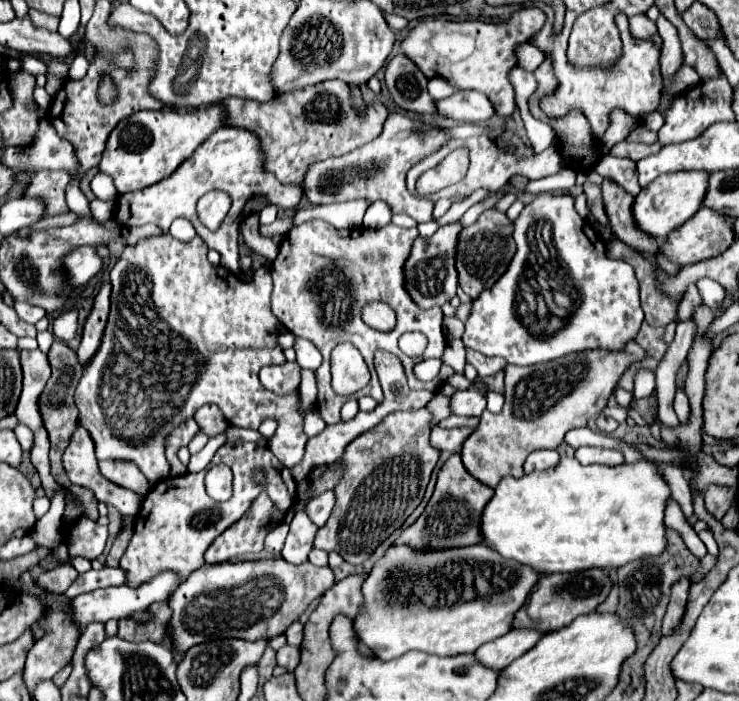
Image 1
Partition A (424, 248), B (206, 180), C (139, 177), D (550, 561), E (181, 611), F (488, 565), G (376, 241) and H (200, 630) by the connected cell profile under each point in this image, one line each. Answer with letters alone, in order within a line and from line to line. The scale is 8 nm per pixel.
A
B
C
D
E H
F
G

